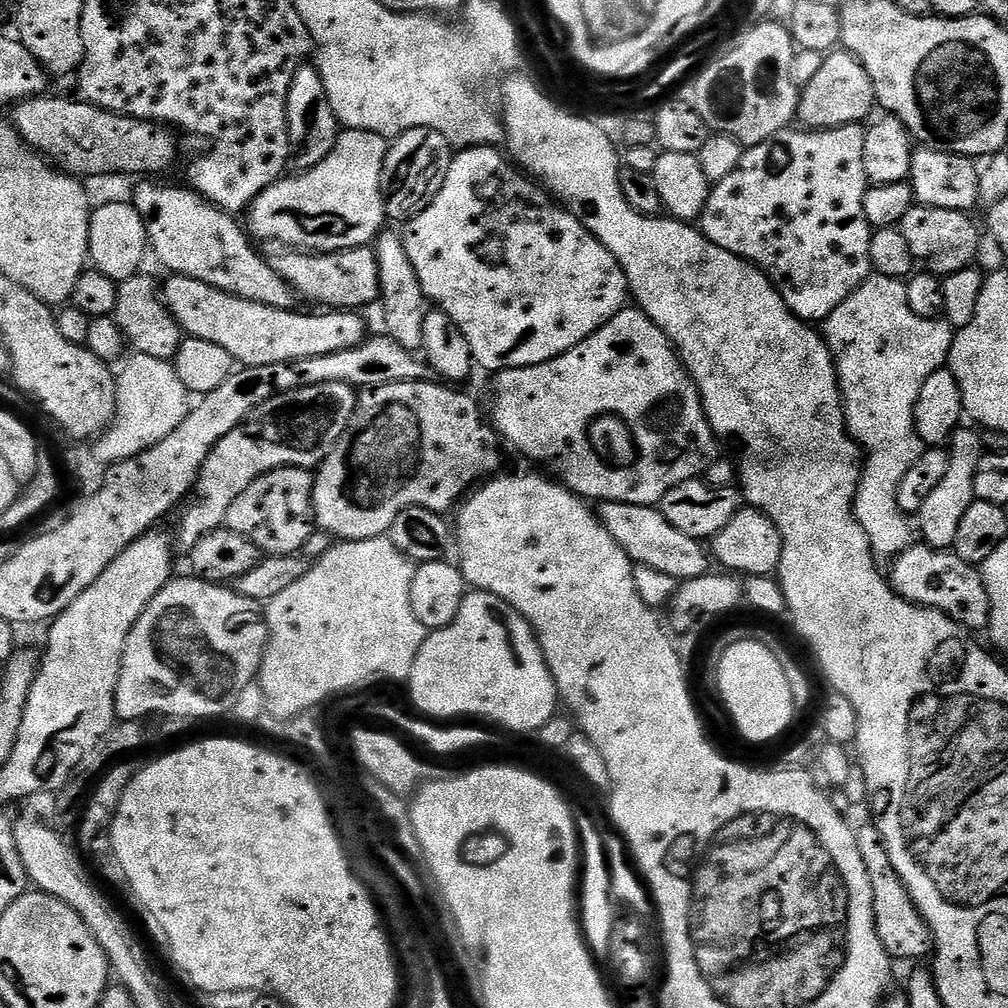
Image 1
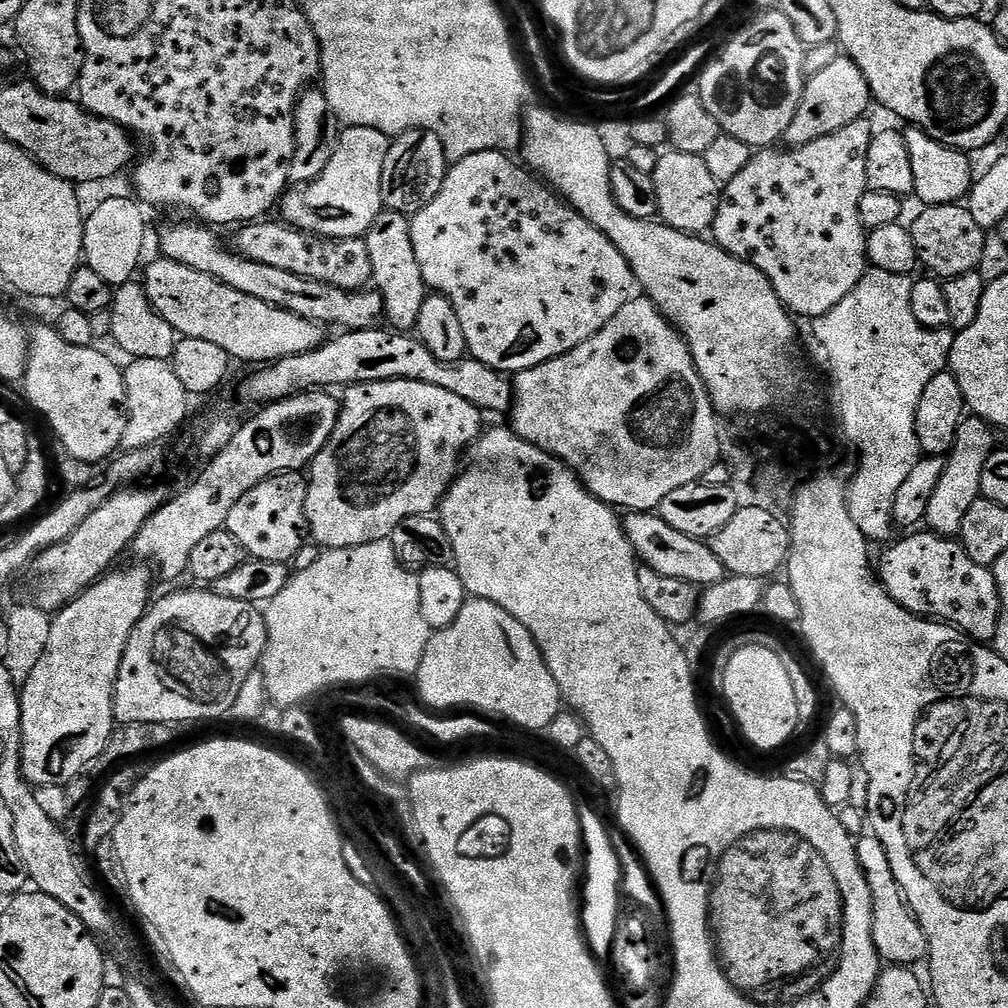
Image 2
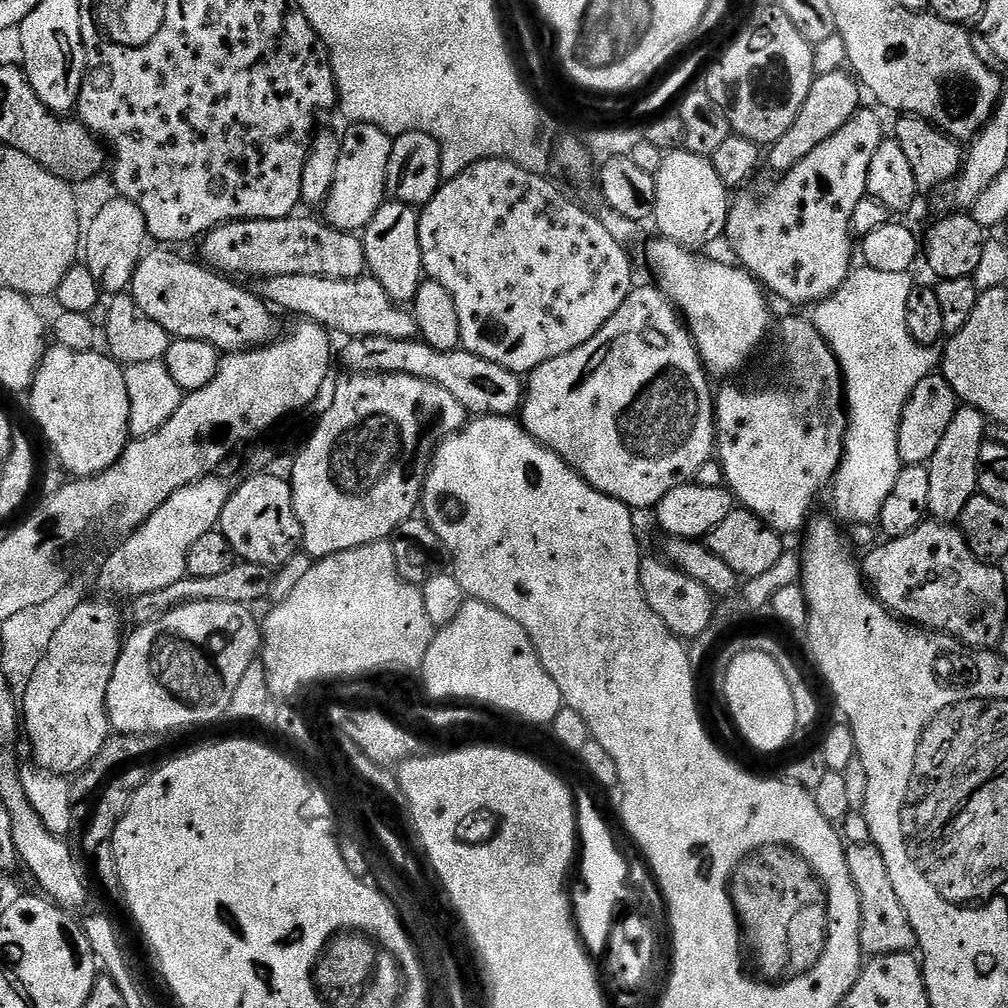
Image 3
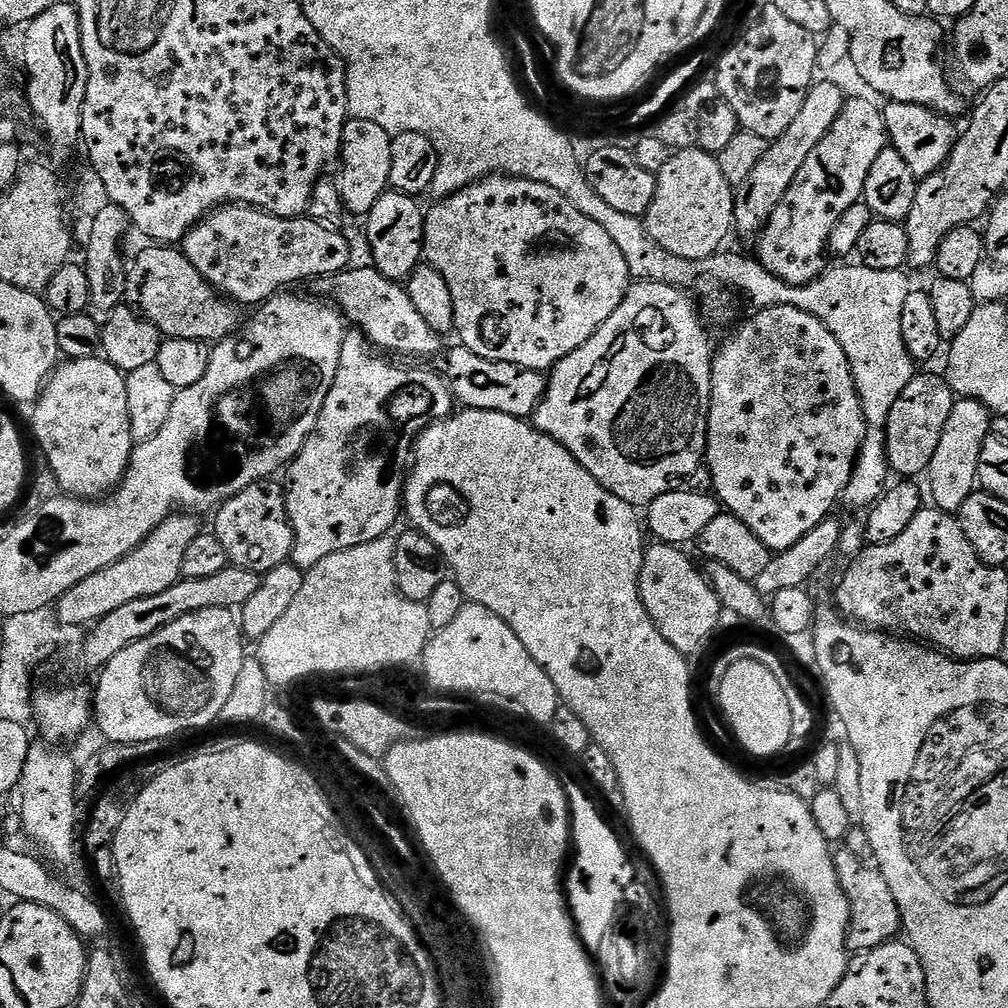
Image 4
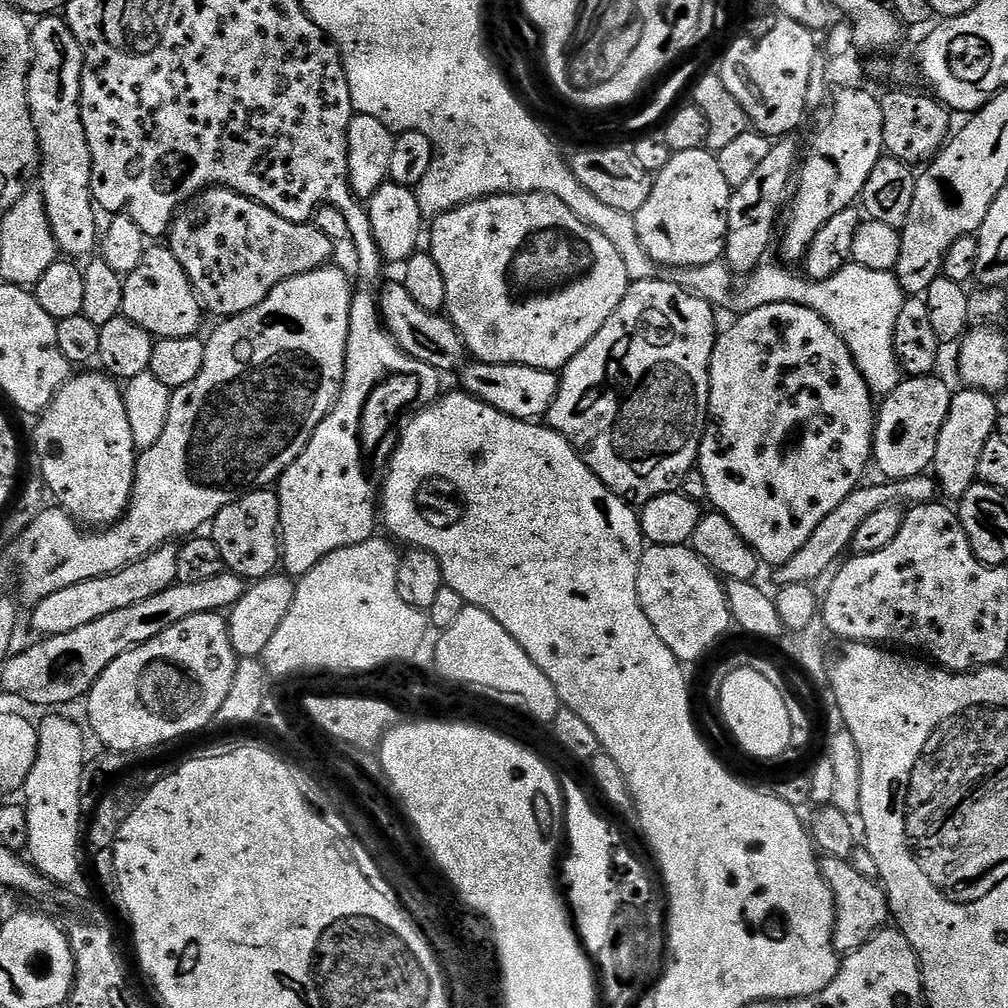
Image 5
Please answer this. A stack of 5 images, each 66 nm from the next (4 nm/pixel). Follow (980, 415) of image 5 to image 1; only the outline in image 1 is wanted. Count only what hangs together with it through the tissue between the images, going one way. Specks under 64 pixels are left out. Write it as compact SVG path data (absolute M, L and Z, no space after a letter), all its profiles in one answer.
M961 426L952 433L950 470L946 470L946 478L938 482L937 488L930 493L930 498L926 498L922 510L918 513L918 520L920 520L918 532L919 535L920 532L924 535L921 536L923 543L929 548L951 549L954 537L958 535L958 526L962 522L962 517L966 515L966 510L970 510L973 500L976 499L974 474L978 470L978 462L986 453L984 443L980 440L980 432L975 427L972 428Z

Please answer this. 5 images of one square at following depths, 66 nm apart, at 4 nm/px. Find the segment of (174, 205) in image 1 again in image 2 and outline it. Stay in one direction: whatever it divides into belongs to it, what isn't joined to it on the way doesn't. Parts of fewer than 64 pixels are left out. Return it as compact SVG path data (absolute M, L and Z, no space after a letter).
M203 222L191 223L172 224L169 228L161 230L160 248L164 251L161 252L163 259L182 262L182 266L194 266L194 270L202 270L202 274L210 274L218 278L218 282L226 282L226 286L234 286L234 290L242 290L242 294L258 298L258 302L278 306L278 310L298 314L302 318L313 320L315 324L337 324L337 329L357 332L363 328L377 327L385 319L384 299L380 297L379 291L342 290L326 282L290 274L290 270L278 270L278 266L266 266L262 262L246 260L229 245L228 249L212 233L215 231L209 225Z

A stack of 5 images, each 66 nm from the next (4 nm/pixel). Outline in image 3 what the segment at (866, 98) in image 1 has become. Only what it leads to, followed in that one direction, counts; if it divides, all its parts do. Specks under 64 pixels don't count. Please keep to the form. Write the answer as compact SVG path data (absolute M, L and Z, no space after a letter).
M847 71L817 76L810 86L810 94L806 94L806 102L802 102L802 110L798 110L798 118L794 118L794 126L790 126L790 130L786 130L786 134L767 149L767 167L769 164L776 174L789 172L795 164L802 162L802 158L806 158L806 154L810 154L810 150L814 150L814 146L826 142L830 134L838 134L838 130L842 130L842 126L846 126L846 122L860 111L860 92L862 88L855 75Z

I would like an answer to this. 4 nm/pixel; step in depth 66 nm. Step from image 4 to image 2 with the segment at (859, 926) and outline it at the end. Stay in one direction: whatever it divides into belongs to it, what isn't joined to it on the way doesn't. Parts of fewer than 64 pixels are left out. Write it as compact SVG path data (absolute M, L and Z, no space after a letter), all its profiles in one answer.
M865 834L856 840L858 862L862 866L862 874L866 878L866 886L870 886L872 899L872 937L876 953L888 966L916 966L928 954L928 939L918 922L918 918L908 905L904 891L894 878L894 870L890 870L890 858L886 858L886 850L877 836Z

